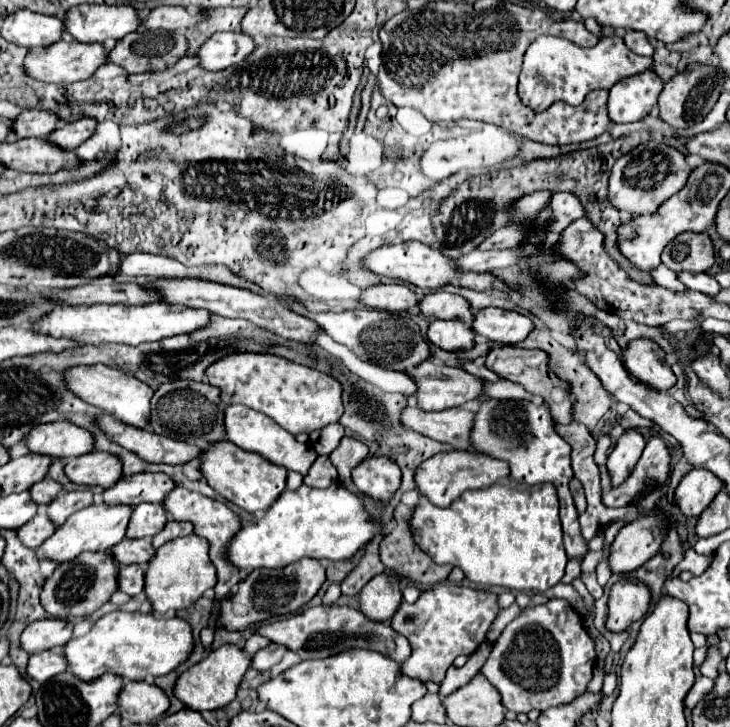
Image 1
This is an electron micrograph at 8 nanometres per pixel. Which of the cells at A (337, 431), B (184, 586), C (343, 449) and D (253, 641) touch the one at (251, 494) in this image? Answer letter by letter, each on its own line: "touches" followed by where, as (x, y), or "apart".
A: apart
B: apart
C: apart
D: apart

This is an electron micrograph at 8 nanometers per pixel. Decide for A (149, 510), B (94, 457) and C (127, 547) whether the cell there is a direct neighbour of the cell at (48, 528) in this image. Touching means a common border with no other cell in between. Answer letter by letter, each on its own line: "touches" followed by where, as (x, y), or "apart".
A: apart
B: apart
C: apart

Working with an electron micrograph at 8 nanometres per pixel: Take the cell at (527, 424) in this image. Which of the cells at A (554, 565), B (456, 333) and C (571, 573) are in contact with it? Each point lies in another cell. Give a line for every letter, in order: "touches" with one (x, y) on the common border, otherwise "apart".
A: touches (559, 508)
B: apart
C: touches (575, 559)

